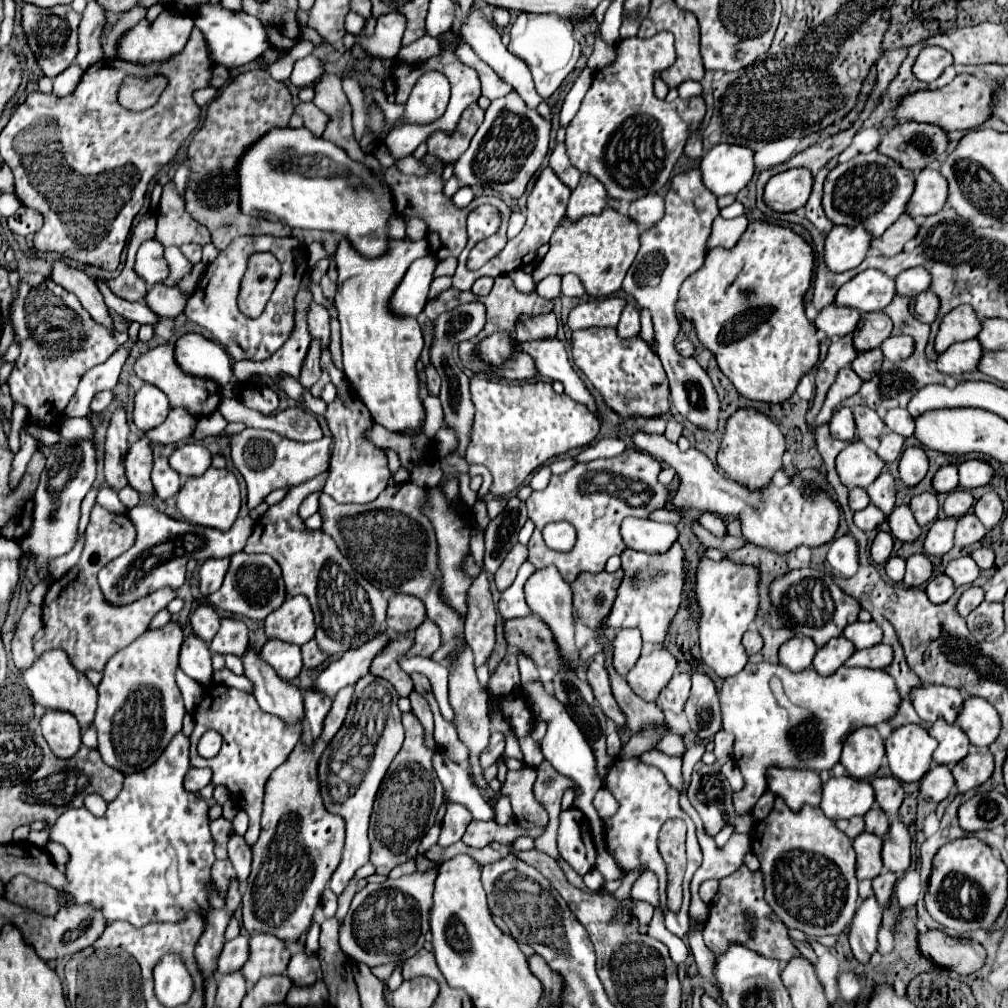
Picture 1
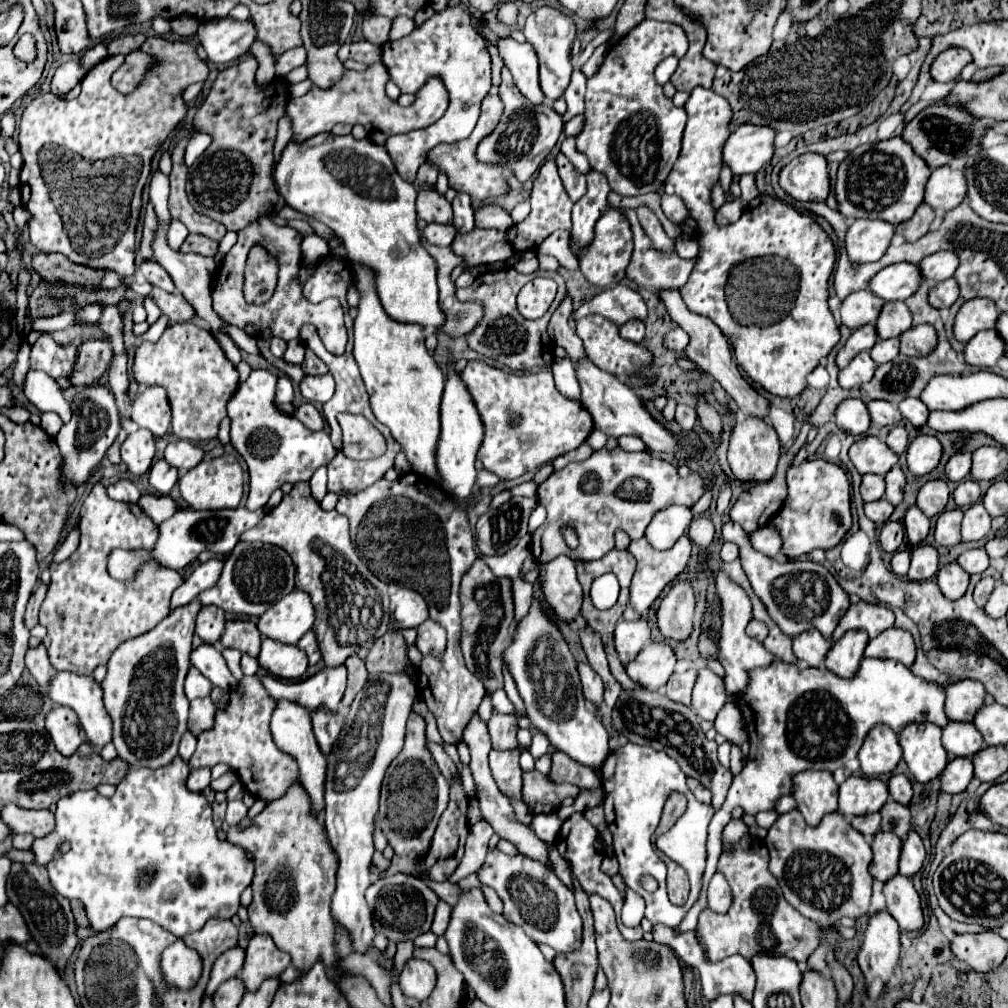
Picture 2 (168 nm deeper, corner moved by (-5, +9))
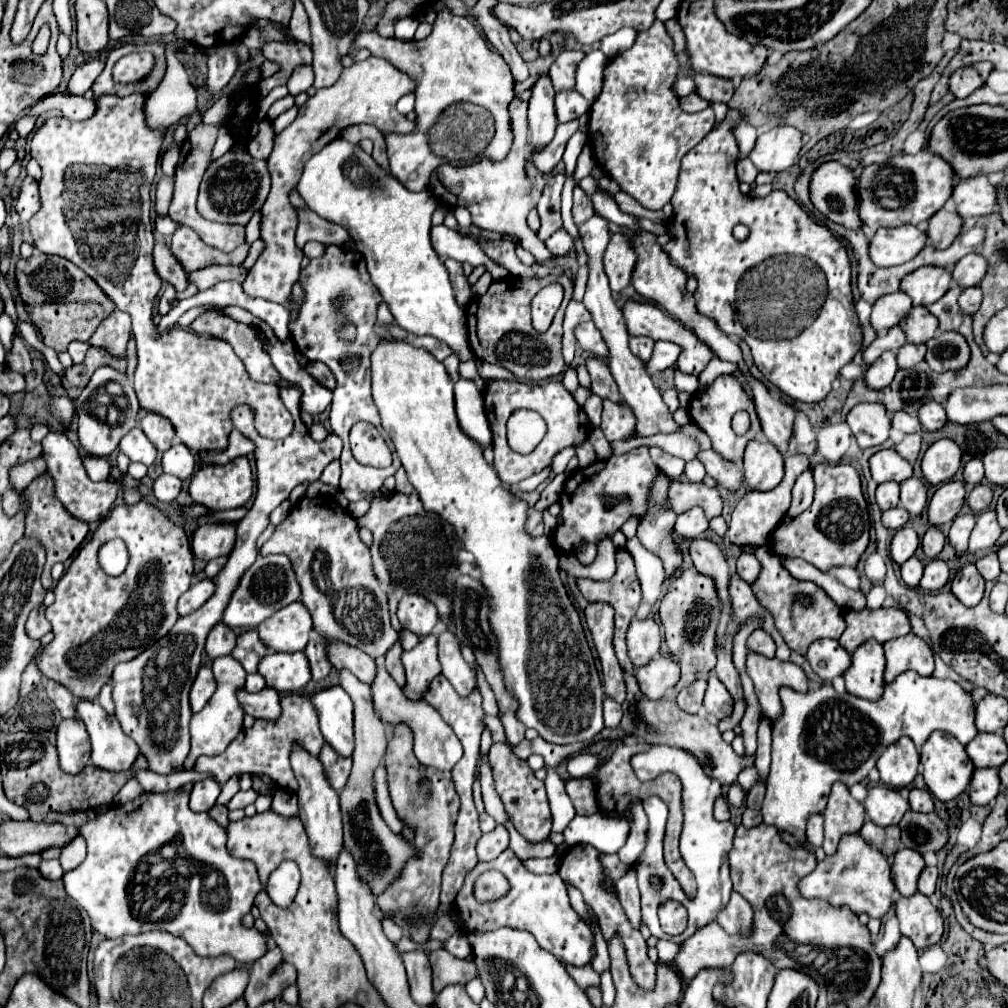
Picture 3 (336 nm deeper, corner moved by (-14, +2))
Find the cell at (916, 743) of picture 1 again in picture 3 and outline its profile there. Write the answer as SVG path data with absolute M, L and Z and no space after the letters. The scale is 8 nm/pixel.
M934 731L928 737L928 741L920 749L920 763L922 763L922 769L924 769L922 775L924 775L928 791L940 801L956 799L968 787L972 771L974 771L974 765L966 755L964 745L944 731Z

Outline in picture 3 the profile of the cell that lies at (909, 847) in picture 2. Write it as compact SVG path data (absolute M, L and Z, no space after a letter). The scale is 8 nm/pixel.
M924 867L924 871L918 877L918 891L930 897L936 889L936 879L938 879L936 867Z

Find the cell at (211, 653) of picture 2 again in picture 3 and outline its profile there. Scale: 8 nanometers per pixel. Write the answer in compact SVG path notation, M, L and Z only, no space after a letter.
M244 687L236 691L242 709L254 719L276 719L280 715L280 695L272 687L264 687L258 693L248 693Z

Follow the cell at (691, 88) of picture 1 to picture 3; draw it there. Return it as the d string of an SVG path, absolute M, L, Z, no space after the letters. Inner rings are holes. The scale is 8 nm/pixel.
M728 109L726 117L684 155L676 193L672 195L674 217L668 223L672 241L664 251L670 255L672 263L698 279L698 289L694 291L698 313L714 319L726 335L744 339L752 349L760 373L782 393L796 401L816 403L828 395L838 371L852 361L862 345L862 329L854 313L850 291L850 259L846 247L824 225L810 219L784 191L772 191L764 199L748 199L740 193L734 169L740 149L732 129L742 121L744 117L740 111ZM738 223L750 229L750 235L744 241L738 241L732 235L732 229ZM782 255L810 259L826 275L826 299L818 307L814 321L804 323L804 317L800 319L800 325L804 327L794 337L782 339L774 333L770 339L754 337L742 325L734 309L738 281L744 271L760 265L764 259Z

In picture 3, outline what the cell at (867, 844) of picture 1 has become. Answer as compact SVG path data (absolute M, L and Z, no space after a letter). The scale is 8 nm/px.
M900 849L892 859L892 881L900 895L908 897L916 891L916 879L924 869L924 859L918 851Z

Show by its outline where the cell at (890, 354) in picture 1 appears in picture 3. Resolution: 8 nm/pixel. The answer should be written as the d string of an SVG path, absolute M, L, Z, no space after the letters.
M956 331L938 333L934 339L926 341L926 357L924 361L930 365L932 371L944 373L964 367L968 363L970 349L964 341L964 337Z

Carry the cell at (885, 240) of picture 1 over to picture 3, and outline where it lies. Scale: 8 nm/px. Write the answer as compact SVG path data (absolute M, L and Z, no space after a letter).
M940 209L936 215L928 219L928 227L926 227L928 243L934 249L946 249L960 233L960 227L962 227L962 219L954 211Z

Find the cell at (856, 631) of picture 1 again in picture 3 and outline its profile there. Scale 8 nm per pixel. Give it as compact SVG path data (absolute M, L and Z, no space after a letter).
M862 609L846 613L846 631L840 637L840 645L852 653L860 643L868 639L876 639L878 643L886 643L890 639L902 637L910 633L910 621L906 611L892 609Z

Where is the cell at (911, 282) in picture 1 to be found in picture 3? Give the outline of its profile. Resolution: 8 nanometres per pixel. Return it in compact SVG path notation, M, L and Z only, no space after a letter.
M970 253L966 257L962 257L952 269L950 275L954 279L954 283L958 283L960 287L972 287L978 285L980 279L986 273L986 259L978 253Z

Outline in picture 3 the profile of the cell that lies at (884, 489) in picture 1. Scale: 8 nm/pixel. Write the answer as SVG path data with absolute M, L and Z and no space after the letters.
M910 477L904 483L900 483L900 505L914 517L920 515L926 507L926 485L918 477Z

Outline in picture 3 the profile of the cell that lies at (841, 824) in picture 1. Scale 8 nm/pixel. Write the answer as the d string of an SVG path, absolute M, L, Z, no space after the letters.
M866 821L860 829L860 835L866 839L866 843L874 845L878 851L882 851L888 859L898 851L900 847L900 829L898 825L892 827L880 827L876 823Z

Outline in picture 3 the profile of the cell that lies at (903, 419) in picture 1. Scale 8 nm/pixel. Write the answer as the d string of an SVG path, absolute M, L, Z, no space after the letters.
M936 401L924 403L920 407L920 411L918 411L918 419L920 419L920 423L922 423L922 427L926 431L938 431L948 421L944 407L940 403L936 403Z

